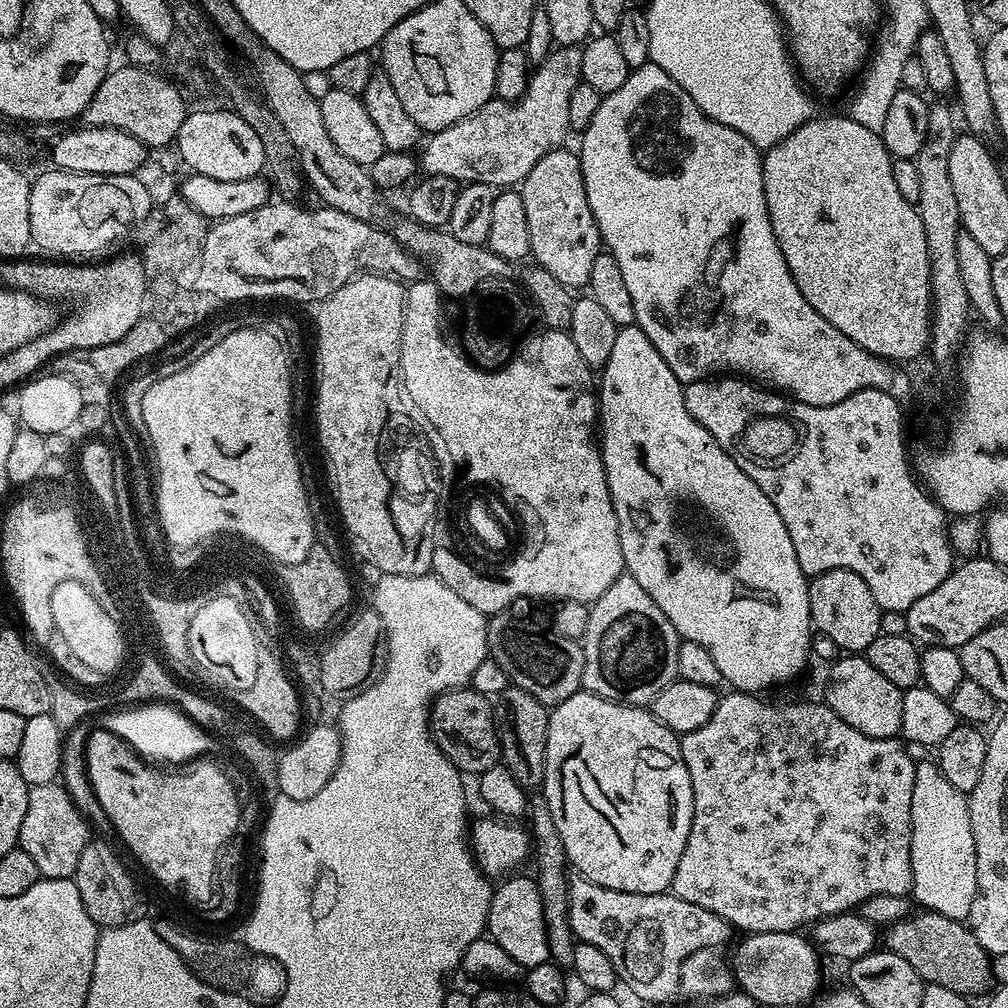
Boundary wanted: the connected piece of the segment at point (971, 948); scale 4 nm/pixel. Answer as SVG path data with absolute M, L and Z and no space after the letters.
M916 910L906 918L887 925L885 932L888 933L885 936L883 933L882 940L883 943L884 940L888 943L885 944L887 951L898 954L898 958L906 958L906 962L910 962L910 966L914 966L914 970L918 970L925 985L946 986L946 990L954 990L959 996L965 998L973 998L972 996L978 995L979 992L987 993L989 991L988 983L992 980L993 961L988 953L982 950L982 946L978 946L978 938L974 938L972 929L968 927L967 923L951 920L937 912Z

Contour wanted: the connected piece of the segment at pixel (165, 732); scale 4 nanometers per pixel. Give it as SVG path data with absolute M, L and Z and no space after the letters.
M145 703L129 708L118 708L110 713L102 726L108 732L122 738L141 757L160 762L182 764L203 757L212 748L213 735L194 723L181 709L167 703Z

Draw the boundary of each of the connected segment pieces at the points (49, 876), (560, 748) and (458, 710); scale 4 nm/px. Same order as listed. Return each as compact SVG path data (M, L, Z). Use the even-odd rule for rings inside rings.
M53 782L28 789L26 818L22 818L22 830L18 847L30 854L45 880L71 880L78 870L78 858L90 839L89 821L78 810L63 783Z
M583 690L575 692L566 702L555 705L549 711L549 734L545 746L545 772L542 783L543 803L550 810L550 818L554 818L554 826L558 826L558 838L562 838L562 846L568 855L568 863L576 868L581 877L594 882L603 888L629 892L630 894L658 894L668 892L672 887L674 870L678 870L678 862L682 858L682 850L686 850L686 838L690 838L690 826L694 818L694 790L690 782L690 770L686 770L686 762L682 758L680 741L677 733L671 732L658 718L654 718L647 707L635 704L620 704L617 700L607 700L595 696L593 692Z
M471 686L452 688L450 691L437 696L432 701L430 709L430 727L432 739L436 741L436 744L442 750L442 754L446 754L446 758L460 773L469 774L468 772L473 772L473 774L479 774L490 770L490 766L501 763L501 740L493 701L489 697L475 692Z

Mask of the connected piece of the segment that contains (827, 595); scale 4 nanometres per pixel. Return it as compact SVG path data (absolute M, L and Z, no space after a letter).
M841 568L826 570L809 579L808 597L815 631L830 638L837 649L848 654L864 654L867 653L870 642L881 636L882 610L878 602L874 602L874 594L870 594L870 586L866 586L866 582L858 578L858 574Z

